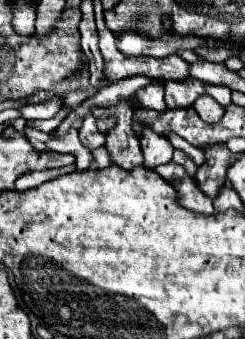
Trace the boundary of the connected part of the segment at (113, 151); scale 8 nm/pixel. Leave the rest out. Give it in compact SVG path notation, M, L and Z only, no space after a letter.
M128 99L118 101L116 105L102 109L92 109L94 117L116 117L116 127L106 137L106 149L114 165L120 165L122 169L134 169L136 165L142 165L142 151L140 141L132 133L132 105Z

